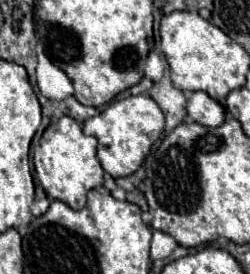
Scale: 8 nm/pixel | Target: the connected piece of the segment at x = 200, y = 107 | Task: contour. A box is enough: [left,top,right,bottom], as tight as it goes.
[186,91,226,127]

